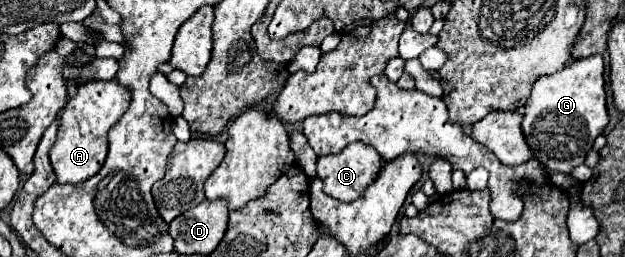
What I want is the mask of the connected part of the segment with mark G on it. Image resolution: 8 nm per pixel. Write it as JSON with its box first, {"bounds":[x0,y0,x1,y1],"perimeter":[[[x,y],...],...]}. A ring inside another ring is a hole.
{"bounds":[523,54,609,174],"perimeter":[[[593,54],[587,58],[573,60],[563,70],[541,76],[535,80],[529,100],[525,102],[523,134],[533,150],[533,156],[549,170],[569,174],[577,164],[583,164],[585,154],[591,150],[593,140],[609,124],[605,108],[605,78],[603,78],[603,56]]]}

